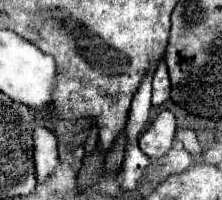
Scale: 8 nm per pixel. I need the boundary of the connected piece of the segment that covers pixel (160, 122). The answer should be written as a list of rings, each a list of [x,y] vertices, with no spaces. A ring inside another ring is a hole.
[[[161,110],[155,120],[147,126],[147,130],[139,136],[139,148],[149,158],[161,158],[165,152],[169,152],[175,136],[175,116],[171,110]]]

